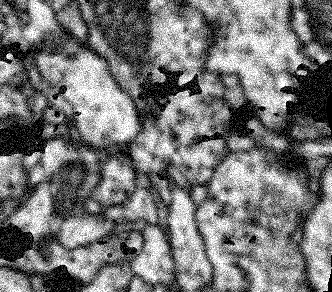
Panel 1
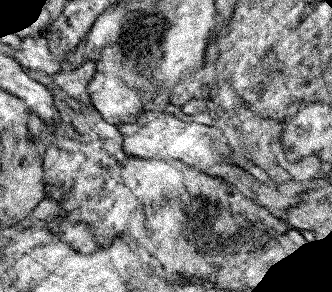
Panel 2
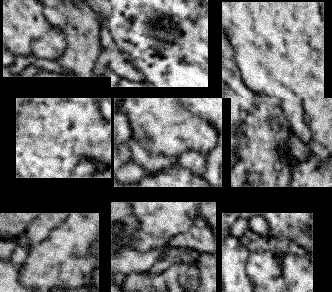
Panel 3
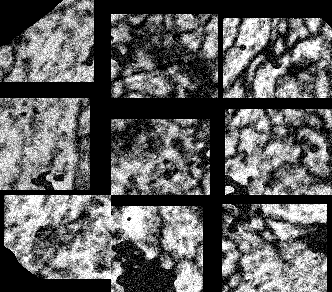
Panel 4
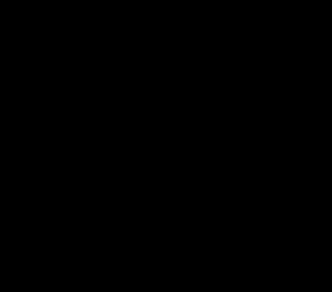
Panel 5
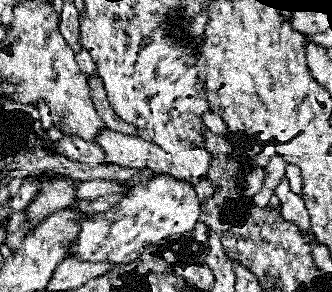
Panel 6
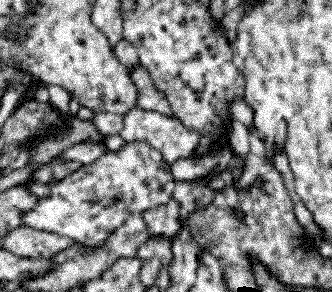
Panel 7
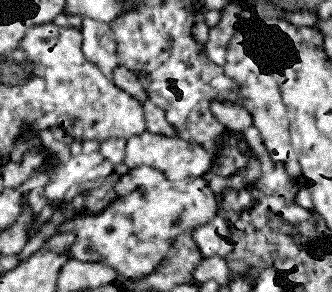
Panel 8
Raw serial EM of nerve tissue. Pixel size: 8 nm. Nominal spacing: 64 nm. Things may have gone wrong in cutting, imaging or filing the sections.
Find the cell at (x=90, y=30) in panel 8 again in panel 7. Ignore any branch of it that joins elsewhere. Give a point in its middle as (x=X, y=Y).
(x=106, y=18)

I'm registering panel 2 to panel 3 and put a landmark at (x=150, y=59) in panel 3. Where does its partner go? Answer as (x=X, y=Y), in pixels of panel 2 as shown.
(x=205, y=192)

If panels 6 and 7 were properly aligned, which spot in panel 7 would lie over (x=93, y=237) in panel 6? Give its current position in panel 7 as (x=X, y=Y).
(x=61, y=208)

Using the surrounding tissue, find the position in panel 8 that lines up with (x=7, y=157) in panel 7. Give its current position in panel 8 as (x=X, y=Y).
(x=49, y=199)

